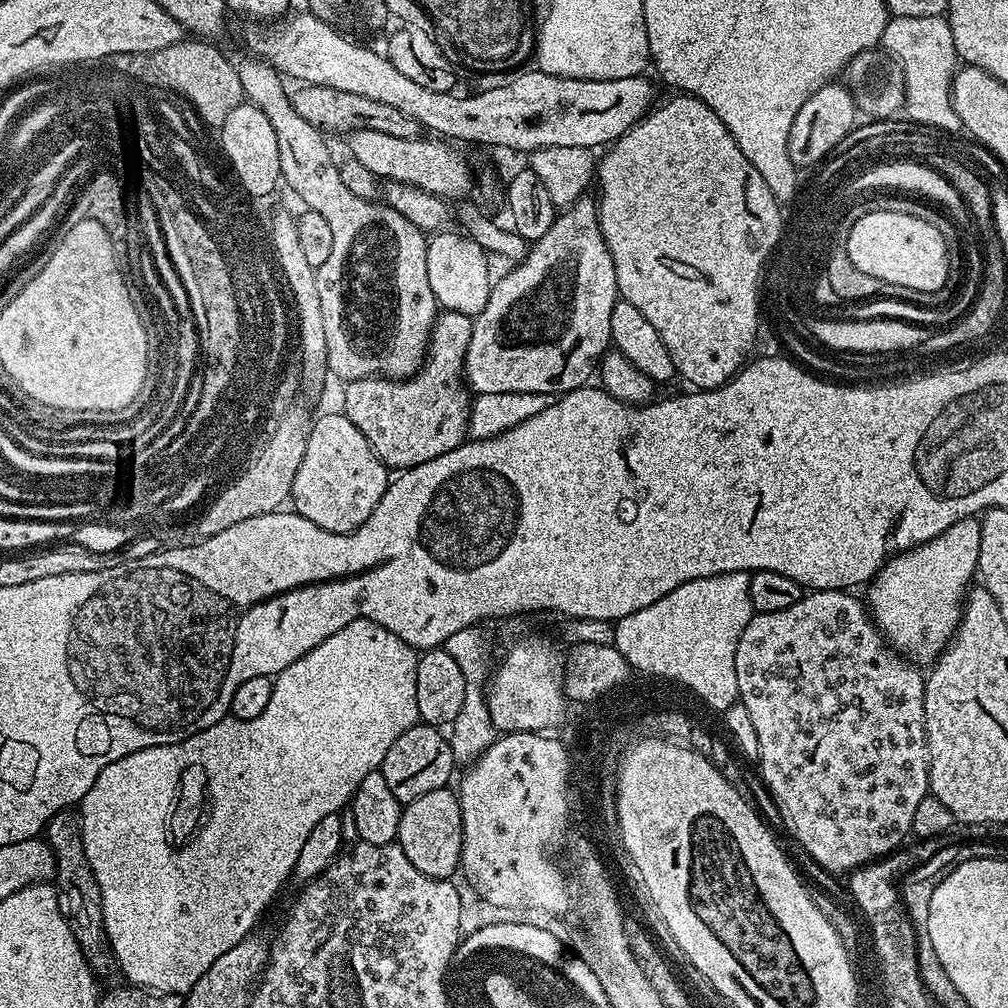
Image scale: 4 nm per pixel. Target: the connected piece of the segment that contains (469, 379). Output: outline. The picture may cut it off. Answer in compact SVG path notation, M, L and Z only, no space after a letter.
M585 194L557 215L556 221L529 247L528 256L520 264L509 267L508 273L501 280L497 279L492 285L492 292L489 294L489 301L485 309L475 316L472 322L472 333L470 334L470 346L466 350L464 359L464 375L467 385L480 396L502 393L546 393L556 396L574 389L585 387L588 378L597 371L602 357L609 351L612 343L610 334L610 310L614 310L618 299L618 282L614 274L614 262L610 258L610 250L604 241L604 235L600 229L600 209L595 199Z

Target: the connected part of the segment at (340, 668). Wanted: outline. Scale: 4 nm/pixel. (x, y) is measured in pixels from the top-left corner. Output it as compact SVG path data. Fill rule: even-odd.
M355 620L350 622L350 626L342 626L342 630L338 630L338 634L330 634L330 638L326 638L321 644L314 646L314 650L310 650L310 654L298 658L298 662L294 662L294 666L286 666L286 670L282 670L279 676L275 677L271 687L270 702L266 705L266 710L262 714L258 714L256 720L225 718L216 721L214 729L216 776L212 772L209 761L200 757L200 752L204 752L208 748L208 740L204 737L207 735L204 734L187 737L178 744L150 746L138 750L134 754L126 754L122 758L118 758L118 762L110 762L110 766L106 766L106 770L102 770L102 774L98 774L94 786L90 786L90 790L82 801L84 849L86 858L90 862L90 870L94 870L94 878L98 882L102 894L100 905L104 915L104 932L108 935L108 945L112 948L113 956L116 957L119 971L124 971L124 976L128 979L125 981L129 985L161 994L187 994L194 986L194 982L198 982L198 978L202 978L202 974L206 974L206 970L210 970L210 966L214 966L214 961L221 954L226 954L226 950L238 946L238 942L242 942L250 935L255 929L252 927L259 922L260 915L267 910L268 903L279 894L280 887L287 882L288 875L291 877L295 873L298 854L302 854L302 845L306 843L306 838L310 838L310 830L314 830L314 826L318 826L318 822L322 822L322 818L326 818L326 814L334 814L347 809L362 778L366 778L366 774L377 771L380 763L386 758L386 750L390 750L390 746L394 746L395 740L402 734L406 734L406 730L410 730L420 720L418 693L414 690L417 659L417 649L402 642L402 638L398 638L398 634L386 630L386 626L373 620ZM189 766L192 769L200 768L203 776L197 820L200 820L200 816L204 816L204 804L208 804L208 808L218 808L218 805L223 806L223 804L236 804L236 812L228 812L225 816L223 813L217 819L214 833L216 844L188 842L170 850L166 846L167 841L164 840L164 804L168 801L169 794L170 798L178 798L184 784L185 772L188 772Z

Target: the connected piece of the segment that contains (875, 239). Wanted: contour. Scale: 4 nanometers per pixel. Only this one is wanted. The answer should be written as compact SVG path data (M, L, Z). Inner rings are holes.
M882 212L863 215L850 230L850 262L882 282L906 286L911 292L933 292L945 287L948 278L948 243L930 222L908 213Z

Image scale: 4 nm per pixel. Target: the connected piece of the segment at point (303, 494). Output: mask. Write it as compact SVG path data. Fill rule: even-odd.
M339 411L313 419L304 447L302 466L298 466L298 474L294 474L291 507L302 518L314 522L314 526L322 526L327 532L353 532L360 528L362 522L374 514L388 488L389 469L376 457L362 430Z

